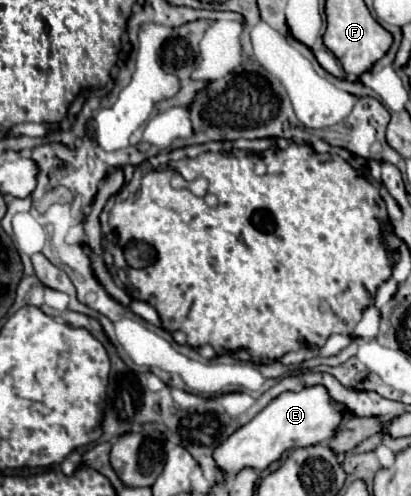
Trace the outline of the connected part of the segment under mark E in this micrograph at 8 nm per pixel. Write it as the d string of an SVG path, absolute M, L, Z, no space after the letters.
M323 386L303 388L297 394L283 392L273 398L251 422L235 430L223 444L219 444L213 452L213 460L217 468L221 468L223 476L235 476L243 468L253 468L261 472L291 448L329 442L343 414L345 412L341 412L341 408L329 398Z

